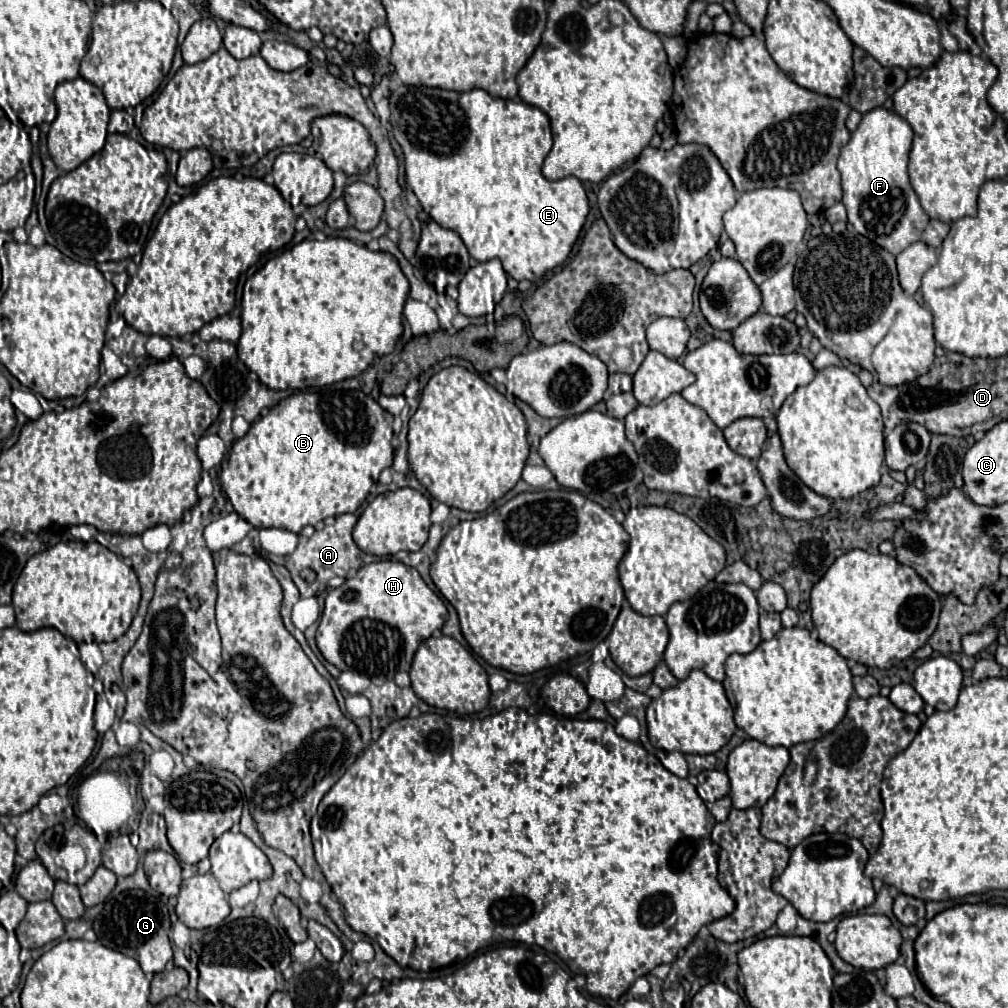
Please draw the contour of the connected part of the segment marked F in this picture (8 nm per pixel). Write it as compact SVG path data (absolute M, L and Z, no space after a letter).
M882 106L862 114L858 128L852 132L850 142L840 150L838 170L842 176L842 204L848 212L848 222L854 230L884 250L900 254L904 246L918 242L928 216L924 214L916 192L908 180L908 152L912 146L912 128L894 110Z

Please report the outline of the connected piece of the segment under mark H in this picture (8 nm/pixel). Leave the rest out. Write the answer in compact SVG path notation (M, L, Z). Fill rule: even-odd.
M378 560L362 566L352 578L346 578L346 582L340 588L328 592L324 614L316 632L316 642L322 656L338 670L358 672L362 676L368 676L374 684L382 686L384 682L392 680L396 672L410 670L418 646L426 638L430 638L434 630L442 628L446 618L448 610L444 602L426 586L418 570L398 560Z

